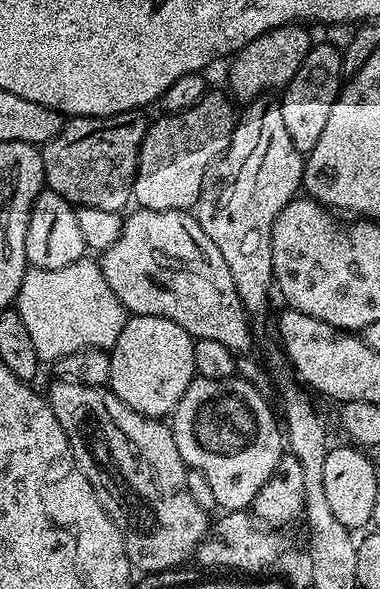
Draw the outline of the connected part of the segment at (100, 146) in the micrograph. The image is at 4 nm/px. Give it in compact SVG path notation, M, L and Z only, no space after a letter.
M137 109L114 114L108 118L68 117L59 135L49 139L41 150L46 189L57 192L65 201L76 207L88 206L122 211L123 205L127 201L130 203L133 198L139 153L147 135L149 118L143 114L146 113L142 109Z

